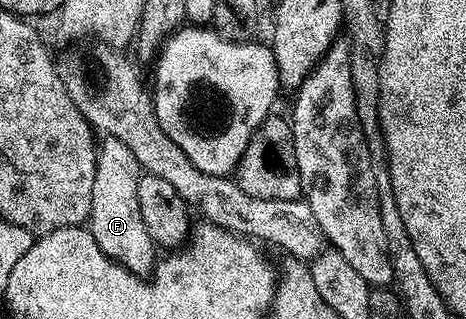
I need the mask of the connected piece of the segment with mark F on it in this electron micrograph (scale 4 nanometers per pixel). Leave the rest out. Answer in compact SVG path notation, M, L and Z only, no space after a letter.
M104 136L97 147L93 198L90 206L88 230L93 233L98 247L110 259L117 260L135 275L148 276L157 262L157 245L142 220L138 204L137 186L142 175L142 167L129 145L111 136Z

